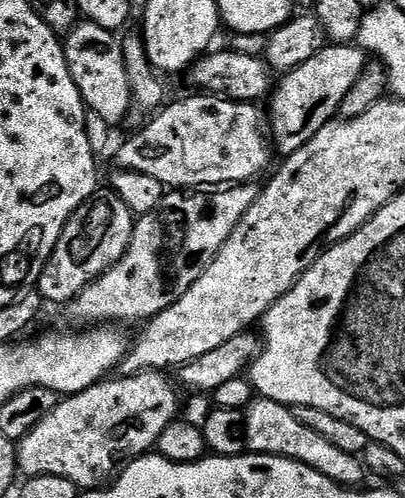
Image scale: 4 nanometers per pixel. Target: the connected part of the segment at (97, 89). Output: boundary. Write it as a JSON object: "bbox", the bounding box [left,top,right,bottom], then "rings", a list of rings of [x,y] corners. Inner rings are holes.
{"bbox":[64,22,132,126],"rings":[[[79,22],[70,29],[64,40],[68,70],[76,82],[89,111],[100,114],[104,122],[112,126],[132,112],[128,70],[124,66],[124,54],[119,37],[108,29],[89,22]]]}

